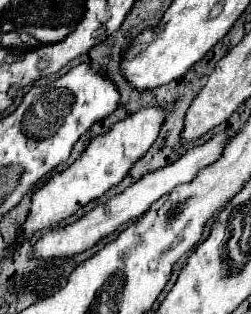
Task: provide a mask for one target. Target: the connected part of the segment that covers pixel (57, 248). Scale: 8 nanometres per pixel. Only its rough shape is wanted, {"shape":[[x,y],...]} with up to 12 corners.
{"shape":[[235,131],[191,147],[165,169],[33,245],[33,259],[77,255],[141,217],[221,157]]}

